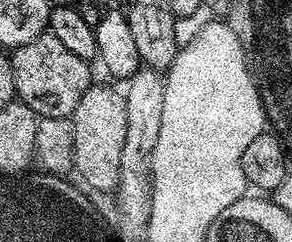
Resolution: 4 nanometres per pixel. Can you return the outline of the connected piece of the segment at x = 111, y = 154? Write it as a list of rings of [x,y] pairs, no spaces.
[[[93,83],[70,117],[74,126],[75,175],[80,175],[96,192],[111,193],[120,183],[120,165],[128,137],[124,97],[121,89],[119,92],[108,84]]]

